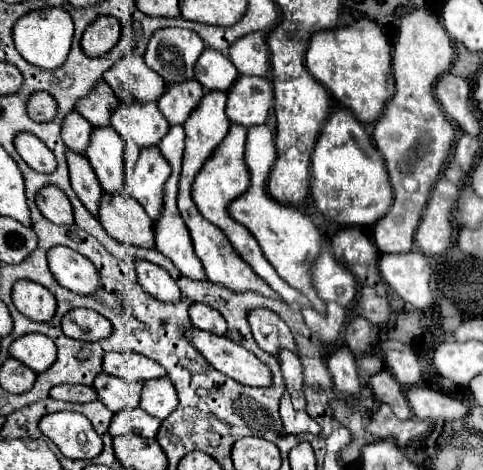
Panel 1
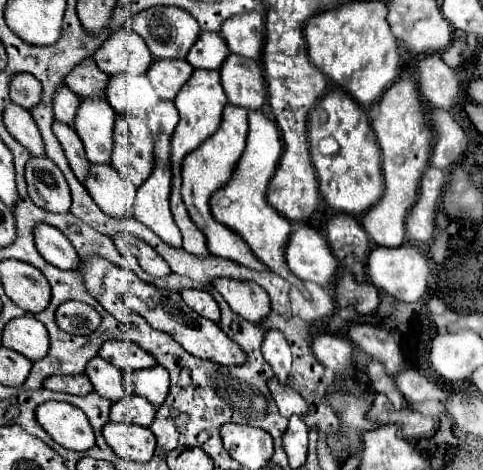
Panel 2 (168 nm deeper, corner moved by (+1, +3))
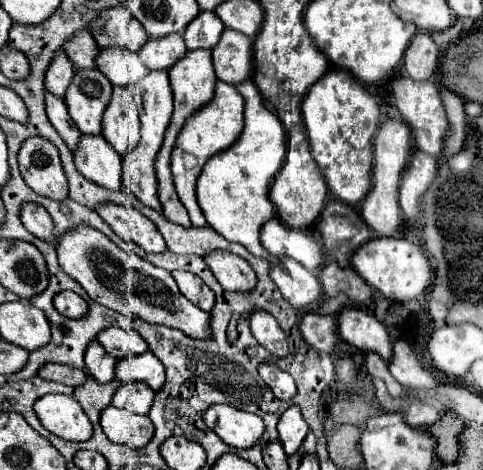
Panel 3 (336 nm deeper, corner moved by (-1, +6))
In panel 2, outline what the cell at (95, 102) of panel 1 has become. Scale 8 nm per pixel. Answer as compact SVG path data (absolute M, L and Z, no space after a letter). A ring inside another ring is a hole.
M92 57L84 59L82 63L76 65L76 69L72 69L68 73L68 77L64 79L64 83L78 95L78 97L88 97L88 95L104 95L106 83L108 83L108 75L104 75L96 63L92 61Z

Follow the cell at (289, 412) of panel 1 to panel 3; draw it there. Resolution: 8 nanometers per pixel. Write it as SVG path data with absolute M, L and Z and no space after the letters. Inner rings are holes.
M260 364L258 372L260 372L262 380L272 388L276 398L280 398L280 400L292 400L296 396L298 390L296 390L296 384L294 384L290 374L282 372L280 368L270 366L270 364Z

